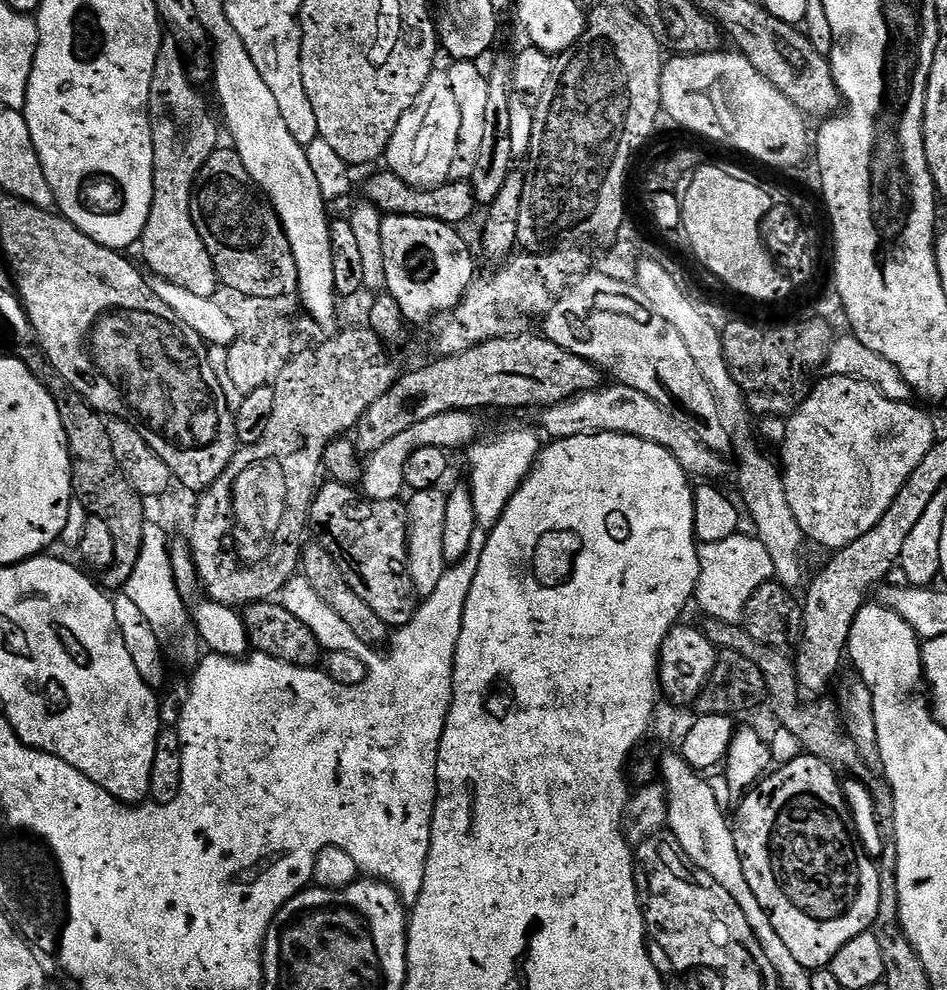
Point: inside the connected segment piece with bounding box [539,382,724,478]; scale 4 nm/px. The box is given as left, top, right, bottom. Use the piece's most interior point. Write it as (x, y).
(620, 409)

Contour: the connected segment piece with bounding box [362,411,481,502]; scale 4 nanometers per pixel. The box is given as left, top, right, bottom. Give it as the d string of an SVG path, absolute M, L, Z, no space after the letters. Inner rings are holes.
M471 411L443 412L434 418L426 418L426 422L418 422L414 426L410 426L410 430L402 430L402 434L398 434L398 438L390 438L390 442L386 442L386 446L378 446L378 450L371 452L363 461L363 495L367 499L378 502L400 500L402 496L400 488L402 489L406 462L410 462L412 455L423 448L467 449L481 435L481 433L479 434L480 424L472 416L475 415Z

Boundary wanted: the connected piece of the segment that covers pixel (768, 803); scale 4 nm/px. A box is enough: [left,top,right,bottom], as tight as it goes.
[734,754,880,970]

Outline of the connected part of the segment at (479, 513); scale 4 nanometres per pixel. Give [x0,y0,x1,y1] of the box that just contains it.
[467,428,542,530]

